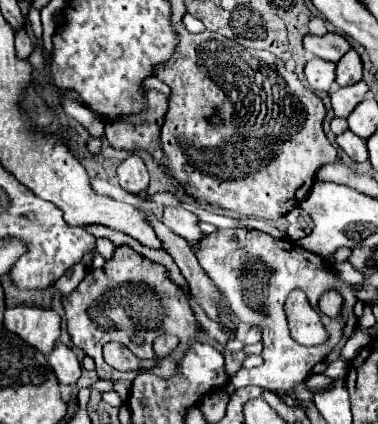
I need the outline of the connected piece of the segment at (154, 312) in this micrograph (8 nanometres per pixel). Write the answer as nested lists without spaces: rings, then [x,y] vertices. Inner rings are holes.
[[[120,245],[116,247],[114,257],[106,261],[102,269],[90,269],[88,275],[80,281],[80,285],[70,295],[62,297],[62,305],[72,343],[94,359],[98,377],[114,381],[114,391],[122,397],[122,401],[126,401],[128,385],[132,383],[138,371],[116,371],[108,367],[102,357],[104,343],[120,341],[138,359],[152,359],[152,341],[162,333],[176,335],[180,337],[180,345],[176,347],[176,351],[151,369],[164,379],[174,377],[178,373],[178,363],[184,357],[184,351],[188,351],[196,337],[202,333],[202,327],[198,325],[188,299],[188,291],[170,279],[164,265],[146,259],[130,245]],[[132,335],[142,337],[144,343],[134,343]]]

